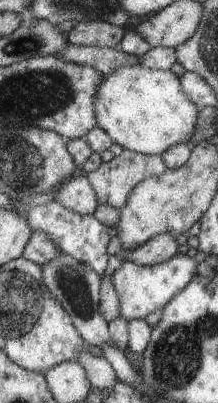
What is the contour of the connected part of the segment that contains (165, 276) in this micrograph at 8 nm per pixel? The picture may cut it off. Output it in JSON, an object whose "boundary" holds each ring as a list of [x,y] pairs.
{"boundary":[[[182,252],[159,265],[142,266],[123,261],[110,276],[117,294],[119,316],[127,321],[143,319],[150,312],[162,308],[192,280],[196,265],[192,257],[182,256]]]}

